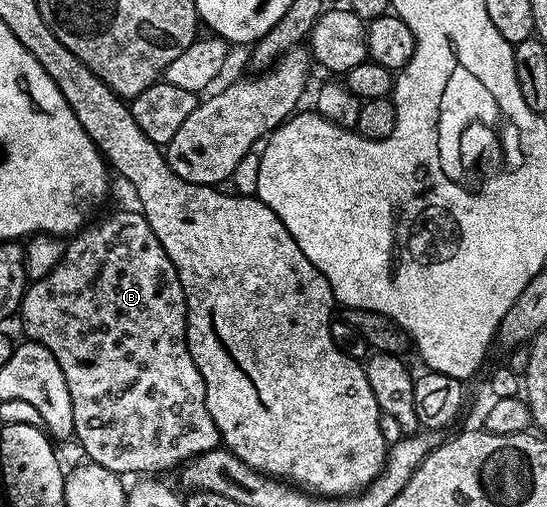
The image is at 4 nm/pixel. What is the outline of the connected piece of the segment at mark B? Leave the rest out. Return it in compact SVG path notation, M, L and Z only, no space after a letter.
M115 212L102 218L97 225L89 224L69 240L72 242L67 242L62 259L54 267L54 271L50 271L50 275L42 279L32 281L25 289L24 298L20 300L18 318L24 324L23 336L46 347L46 351L50 351L50 355L58 359L62 375L66 375L66 387L70 387L70 403L74 403L74 437L75 440L80 440L80 445L88 456L85 458L91 464L106 467L117 475L160 475L163 469L175 470L199 453L217 448L221 444L220 432L206 407L204 380L188 350L188 305L184 302L184 288L178 279L178 271L174 263L170 263L162 243L158 243L158 235L154 235L143 213Z

